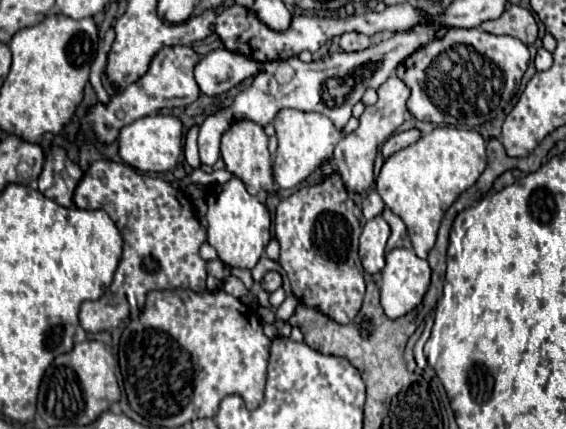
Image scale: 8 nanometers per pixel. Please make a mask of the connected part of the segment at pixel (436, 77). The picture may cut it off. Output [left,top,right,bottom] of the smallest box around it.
[402,28,530,128]

